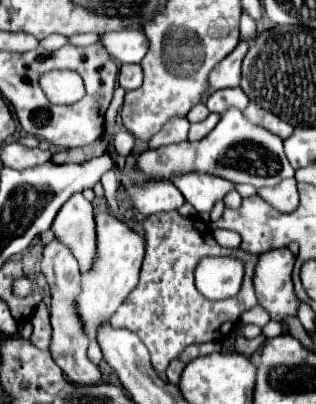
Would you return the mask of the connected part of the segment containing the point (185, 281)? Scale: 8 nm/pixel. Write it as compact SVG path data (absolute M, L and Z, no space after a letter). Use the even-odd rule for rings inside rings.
M175 210L173 212L159 212L159 214L153 214L153 216L145 218L143 220L143 230L145 230L145 236L143 236L145 238L145 258L143 258L143 268L141 268L141 280L139 280L137 288L127 296L127 300L119 306L119 310L113 314L111 326L113 328L127 328L127 330L135 332L143 340L143 344L147 346L155 372L163 374L167 370L169 362L175 360L189 344L211 342L211 340L219 342L223 338L229 338L229 334L237 328L237 324L241 320L241 314L257 306L257 296L255 296L255 288L253 288L253 274L255 274L255 266L257 266L259 256L249 254L247 250L241 250L241 254L237 254L231 248L219 246L217 240L213 238L209 226L201 218L181 216ZM227 254L247 258L245 286L243 286L241 294L237 294L235 298L231 298L227 302L211 302L197 292L197 288L193 284L193 270L195 270L199 258L203 258L203 256L227 256Z

